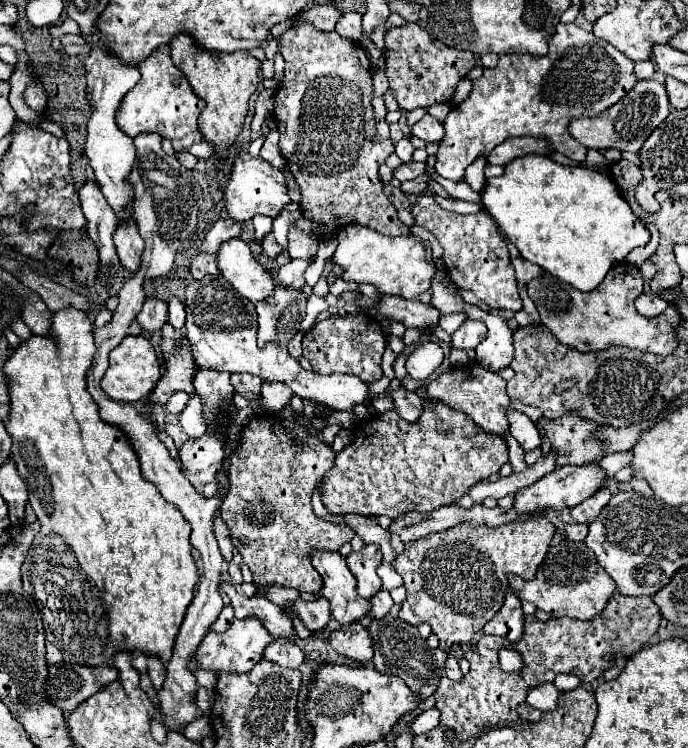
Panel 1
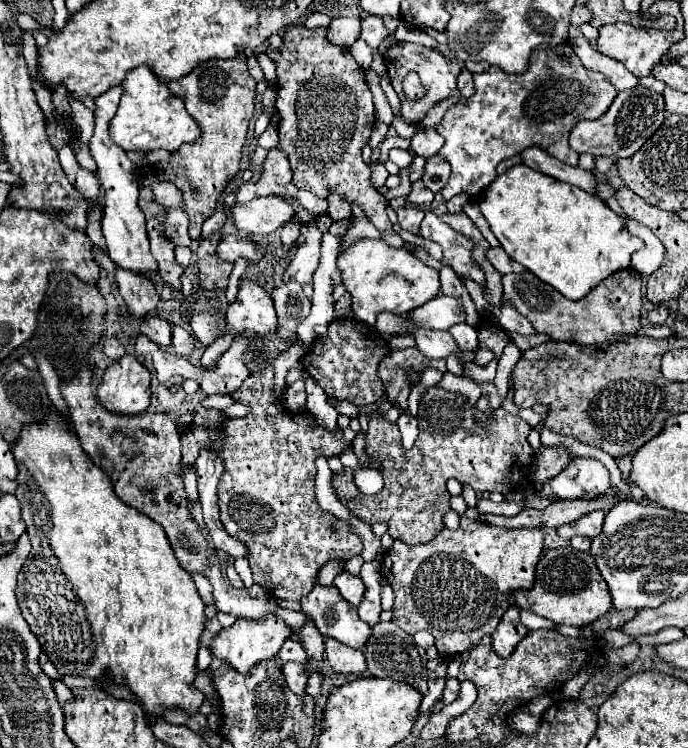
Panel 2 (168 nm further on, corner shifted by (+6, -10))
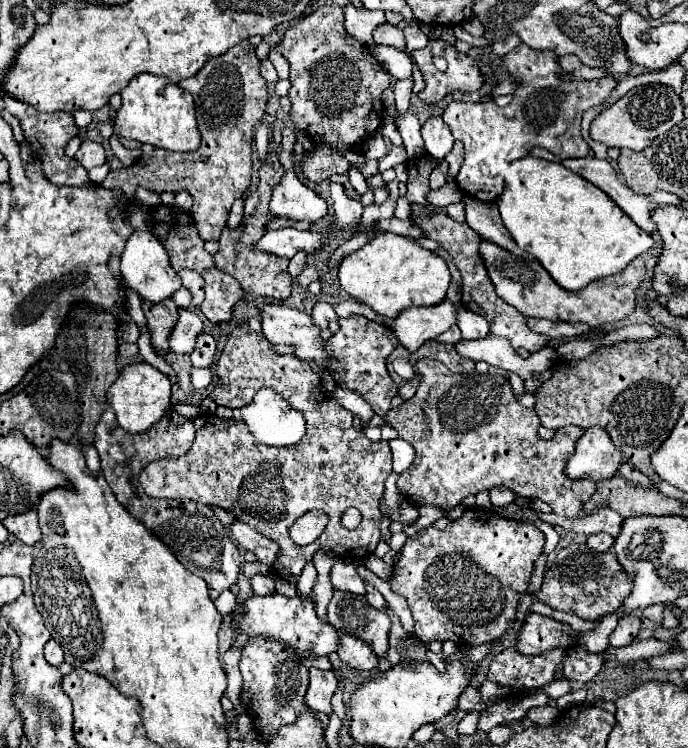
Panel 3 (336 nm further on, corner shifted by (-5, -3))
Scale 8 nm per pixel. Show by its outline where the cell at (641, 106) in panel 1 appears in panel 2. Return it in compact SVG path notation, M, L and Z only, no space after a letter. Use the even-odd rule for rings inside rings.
M637 85L635 89L621 91L611 103L611 107L605 111L605 115L601 115L599 119L577 123L569 135L569 145L577 153L591 153L595 157L599 155L609 155L613 159L631 157L663 125L663 121L665 121L663 95Z

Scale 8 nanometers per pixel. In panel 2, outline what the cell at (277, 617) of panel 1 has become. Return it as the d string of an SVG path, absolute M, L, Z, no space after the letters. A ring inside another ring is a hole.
M289 639L287 645L283 645L281 651L279 651L279 659L281 659L283 663L287 663L287 661L305 663L305 661L307 661L307 653L305 653L303 645L301 645L297 639Z

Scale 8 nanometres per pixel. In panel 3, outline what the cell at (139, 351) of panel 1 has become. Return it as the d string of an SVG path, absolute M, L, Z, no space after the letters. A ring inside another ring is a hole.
M134 362L122 368L118 380L108 388L106 400L116 410L118 424L126 432L146 432L156 420L160 420L170 410L172 384L166 374L150 366L148 362Z

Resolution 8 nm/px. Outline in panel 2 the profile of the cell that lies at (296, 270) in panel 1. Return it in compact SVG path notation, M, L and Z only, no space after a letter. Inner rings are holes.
M329 213L317 215L311 221L303 223L299 227L299 233L303 235L303 243L299 245L297 253L291 259L291 265L285 269L283 281L297 281L301 285L311 283L311 277L315 269L319 267L319 253L321 253L321 237L329 231L329 227L335 221L329 217Z

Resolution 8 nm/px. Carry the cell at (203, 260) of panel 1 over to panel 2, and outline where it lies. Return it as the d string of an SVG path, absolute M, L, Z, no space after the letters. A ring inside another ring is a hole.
M211 233L201 239L197 255L199 255L199 281L207 291L225 289L229 283L229 275L233 271L233 263L221 261L215 253L215 241L221 241L221 233Z

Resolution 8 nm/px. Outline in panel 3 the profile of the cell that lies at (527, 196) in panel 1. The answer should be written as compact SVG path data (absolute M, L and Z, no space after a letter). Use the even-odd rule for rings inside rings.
M526 156L510 164L510 170L506 174L506 186L498 198L498 208L502 222L514 242L522 250L534 254L538 262L548 270L548 274L562 288L572 292L586 288L592 280L618 274L634 258L654 246L654 238L642 228L636 228L636 224L632 224L632 220L628 220L628 216L624 216L624 212L620 212L620 208L616 208L616 204L612 204L612 200L600 188L594 188L594 184L576 176L566 166L542 158Z

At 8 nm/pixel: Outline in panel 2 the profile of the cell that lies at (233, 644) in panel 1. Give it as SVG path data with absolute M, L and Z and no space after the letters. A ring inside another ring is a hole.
M265 615L265 617L257 619L257 621L239 617L231 627L225 627L215 635L211 651L213 651L213 657L217 657L221 661L227 661L227 663L233 665L233 669L245 673L253 665L257 665L259 661L273 659L279 653L281 645L291 635L293 635L293 629L287 623L283 623L283 619L279 619L277 615Z

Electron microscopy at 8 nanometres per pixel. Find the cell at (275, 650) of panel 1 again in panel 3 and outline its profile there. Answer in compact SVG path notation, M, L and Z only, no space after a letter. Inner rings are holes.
M310 668L310 686L306 692L306 704L316 712L332 712L330 698L338 686L338 678L330 670Z

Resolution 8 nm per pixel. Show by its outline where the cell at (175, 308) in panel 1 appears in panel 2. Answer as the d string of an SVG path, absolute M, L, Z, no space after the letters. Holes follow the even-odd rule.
M173 325L173 349L177 355L187 357L195 349L195 339L191 333L187 333L181 325Z

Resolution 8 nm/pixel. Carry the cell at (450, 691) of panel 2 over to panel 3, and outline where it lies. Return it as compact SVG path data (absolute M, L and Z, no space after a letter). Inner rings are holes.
M468 686L458 698L458 710L464 710L464 712L478 710L478 712L482 712L484 708L486 708L486 704L482 702L480 692L476 688L472 688L472 686Z

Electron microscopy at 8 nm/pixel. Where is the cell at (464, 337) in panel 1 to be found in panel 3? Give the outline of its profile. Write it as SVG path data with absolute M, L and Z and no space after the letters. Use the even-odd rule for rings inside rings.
M462 308L458 312L458 328L462 332L462 338L470 338L470 340L484 338L484 336L490 334L488 322L480 314L476 314L468 308Z

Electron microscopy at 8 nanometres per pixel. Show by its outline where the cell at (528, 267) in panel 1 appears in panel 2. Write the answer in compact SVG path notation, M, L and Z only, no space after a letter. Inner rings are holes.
M489 247L489 249L487 249L487 259L497 267L497 271L499 271L501 275L525 271L525 267L519 265L517 261L513 261L501 247Z

